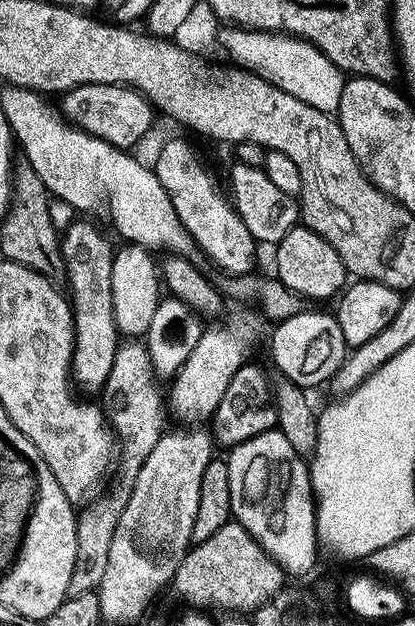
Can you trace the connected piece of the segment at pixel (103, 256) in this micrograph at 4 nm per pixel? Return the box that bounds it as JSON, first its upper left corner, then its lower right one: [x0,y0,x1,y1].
[60,221,120,391]

